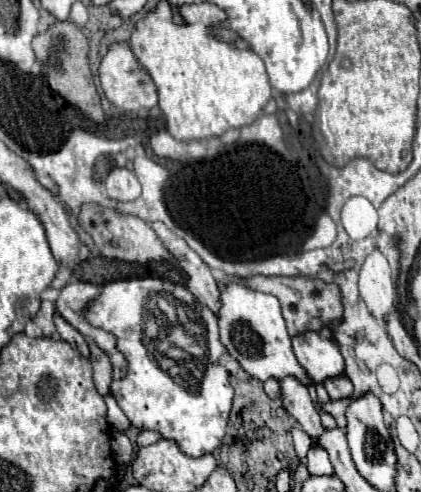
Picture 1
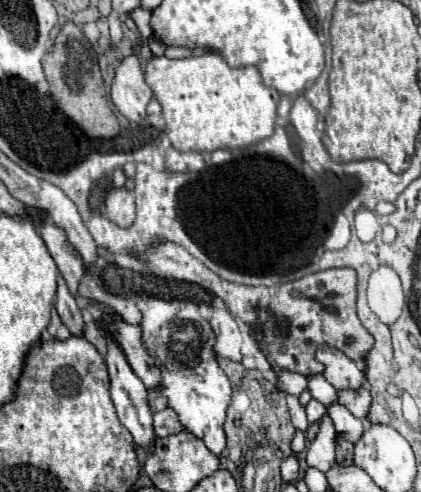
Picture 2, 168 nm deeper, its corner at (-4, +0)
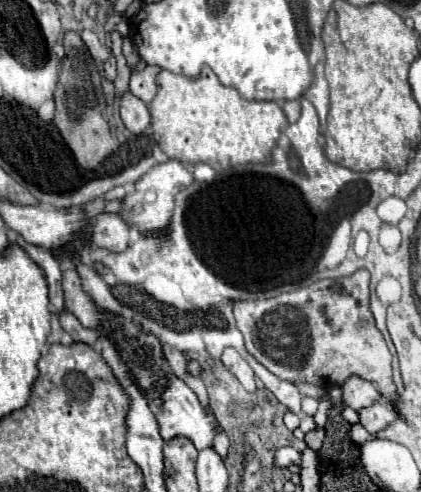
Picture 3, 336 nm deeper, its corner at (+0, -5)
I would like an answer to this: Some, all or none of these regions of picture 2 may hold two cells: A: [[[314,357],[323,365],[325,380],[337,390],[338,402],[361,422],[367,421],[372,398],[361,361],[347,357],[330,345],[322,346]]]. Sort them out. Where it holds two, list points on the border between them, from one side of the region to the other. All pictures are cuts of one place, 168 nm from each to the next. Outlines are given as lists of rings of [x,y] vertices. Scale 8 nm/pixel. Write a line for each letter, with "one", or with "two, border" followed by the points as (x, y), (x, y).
A: two, border (364, 380), (357, 388), (337, 390)

